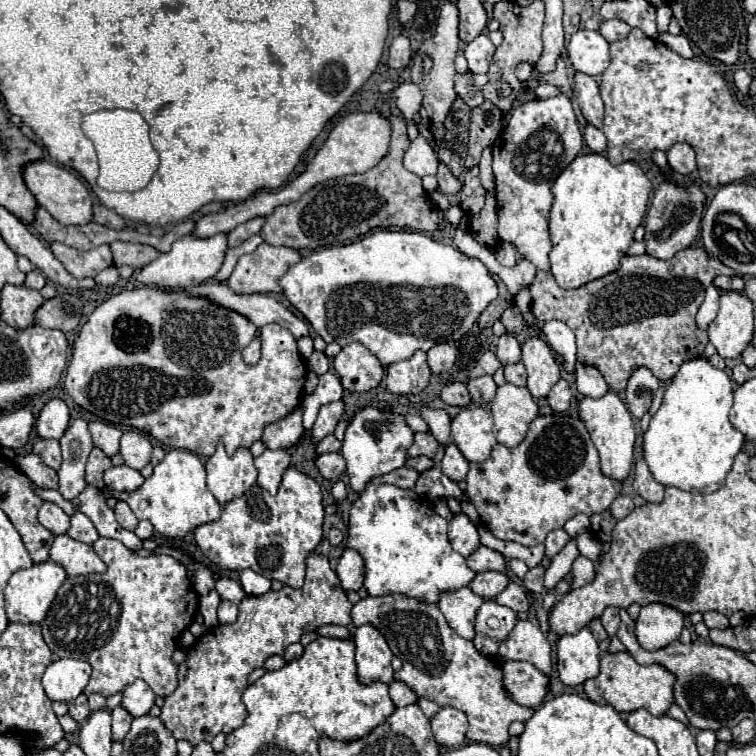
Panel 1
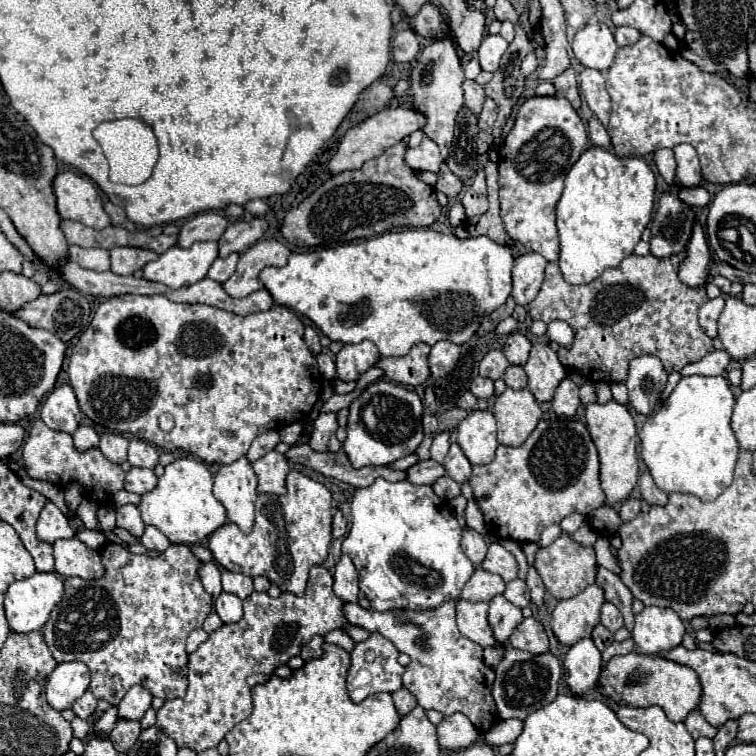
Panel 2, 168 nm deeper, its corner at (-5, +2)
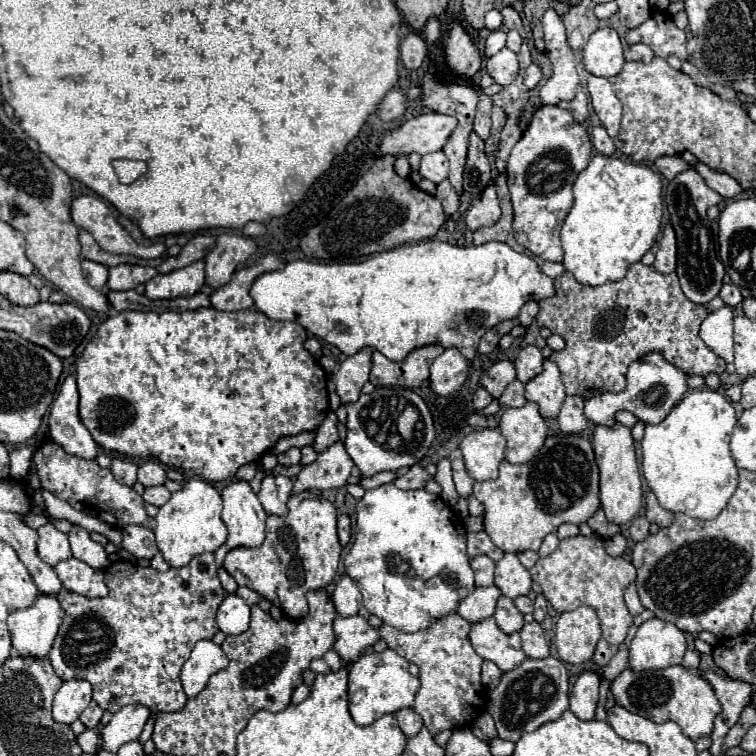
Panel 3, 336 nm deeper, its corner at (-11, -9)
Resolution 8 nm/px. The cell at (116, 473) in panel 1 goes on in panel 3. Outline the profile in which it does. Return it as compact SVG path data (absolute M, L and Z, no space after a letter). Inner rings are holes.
M152 486L152 488L146 488L144 492L144 502L150 502L154 506L164 506L168 500L170 500L170 490L166 486Z

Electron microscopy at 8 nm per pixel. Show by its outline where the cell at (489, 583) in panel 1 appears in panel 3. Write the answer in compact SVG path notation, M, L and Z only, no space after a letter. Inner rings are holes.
M496 586L488 588L474 588L458 606L458 614L468 620L470 624L476 624L484 618L490 618L496 608L496 600L500 598L500 590Z

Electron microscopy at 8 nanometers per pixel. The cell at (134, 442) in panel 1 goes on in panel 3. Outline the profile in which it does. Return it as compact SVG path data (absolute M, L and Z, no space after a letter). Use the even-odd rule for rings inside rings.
M148 460L148 462L140 464L140 468L138 468L138 482L148 486L148 488L164 484L166 482L166 470L158 462Z

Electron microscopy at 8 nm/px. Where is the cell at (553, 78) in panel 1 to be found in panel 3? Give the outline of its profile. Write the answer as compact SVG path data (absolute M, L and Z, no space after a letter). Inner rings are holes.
M578 88L574 100L570 100L570 102L560 102L558 106L560 106L560 108L566 108L568 112L572 112L572 116L574 116L576 122L584 122L584 120L588 118L588 98L586 98L586 94L584 94L582 88Z

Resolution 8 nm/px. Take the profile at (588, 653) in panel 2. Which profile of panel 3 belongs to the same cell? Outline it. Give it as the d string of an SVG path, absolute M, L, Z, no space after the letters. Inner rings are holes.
M584 672L572 686L570 692L570 712L580 720L594 720L598 704L600 678L594 672Z

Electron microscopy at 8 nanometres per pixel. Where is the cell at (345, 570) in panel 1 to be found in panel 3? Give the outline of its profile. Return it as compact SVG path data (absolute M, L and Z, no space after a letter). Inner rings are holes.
M344 576L336 584L336 590L332 592L332 602L336 606L336 612L344 618L358 614L358 610L362 606L362 594L350 576Z

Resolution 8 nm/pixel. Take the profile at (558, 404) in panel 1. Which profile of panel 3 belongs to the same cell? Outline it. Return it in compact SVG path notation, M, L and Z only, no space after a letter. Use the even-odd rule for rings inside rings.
M568 396L560 408L558 424L564 434L578 434L586 428L588 420L584 416L584 400L580 396Z

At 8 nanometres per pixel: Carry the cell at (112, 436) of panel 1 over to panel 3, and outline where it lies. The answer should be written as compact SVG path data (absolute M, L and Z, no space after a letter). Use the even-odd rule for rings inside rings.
M114 458L110 470L112 470L114 478L116 478L120 484L124 484L124 486L134 486L138 466L136 466L132 460L128 460L128 458Z

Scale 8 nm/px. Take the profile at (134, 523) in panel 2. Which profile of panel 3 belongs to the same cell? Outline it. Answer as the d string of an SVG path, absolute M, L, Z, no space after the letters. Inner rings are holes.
M136 524L126 526L122 530L122 548L128 550L134 558L144 558L144 560L150 560L158 552L154 532Z

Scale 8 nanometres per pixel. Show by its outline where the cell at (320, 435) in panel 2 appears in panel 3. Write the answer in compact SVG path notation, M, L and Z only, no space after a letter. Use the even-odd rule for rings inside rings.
M336 442L322 454L318 454L316 462L304 466L296 480L292 494L304 492L304 490L330 490L330 488L340 488L348 484L348 478L352 474L352 458L348 456L346 448L342 442Z

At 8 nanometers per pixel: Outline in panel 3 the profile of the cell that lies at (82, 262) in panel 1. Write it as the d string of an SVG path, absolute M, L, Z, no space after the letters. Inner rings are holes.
M82 260L82 272L84 272L90 286L94 286L98 290L104 290L106 280L108 280L108 268L106 266L102 266L98 262L92 262L92 260Z

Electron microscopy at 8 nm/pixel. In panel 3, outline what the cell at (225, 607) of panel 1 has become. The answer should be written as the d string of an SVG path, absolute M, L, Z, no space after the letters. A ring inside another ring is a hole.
M228 594L216 612L216 626L226 634L234 636L246 632L250 624L250 606L236 594Z

